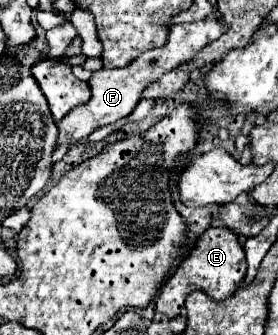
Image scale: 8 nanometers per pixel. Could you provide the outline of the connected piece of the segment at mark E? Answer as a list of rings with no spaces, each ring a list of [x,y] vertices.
[[[210,227],[198,237],[196,245],[188,253],[188,257],[178,265],[174,275],[162,285],[156,299],[156,313],[164,315],[166,319],[178,317],[184,309],[184,299],[192,291],[202,291],[214,301],[224,301],[240,287],[244,275],[246,275],[246,257],[238,237],[226,227]]]

